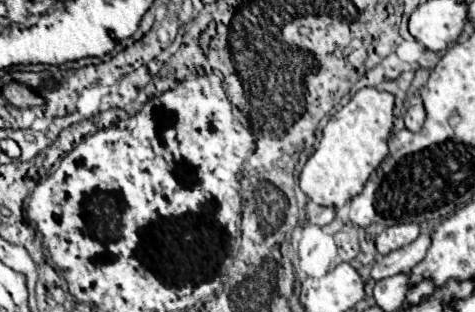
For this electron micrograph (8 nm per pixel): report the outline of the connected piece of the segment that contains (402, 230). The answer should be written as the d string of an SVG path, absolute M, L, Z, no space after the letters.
M397 224L397 226L385 228L377 236L375 246L377 246L379 254L389 254L393 250L399 250L399 248L411 244L417 236L419 236L419 226L417 224Z

